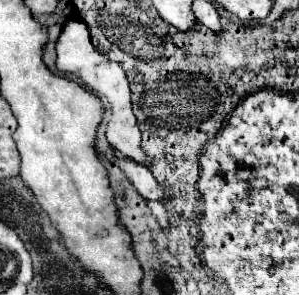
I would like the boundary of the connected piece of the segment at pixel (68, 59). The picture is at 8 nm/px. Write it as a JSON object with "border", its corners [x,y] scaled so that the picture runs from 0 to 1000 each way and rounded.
{"border":[[[231,64],[217,78],[217,98],[204,105],[204,125],[191,139],[191,234],[211,247],[258,254],[311,315],[324,315],[338,336],[351,336],[371,356],[371,410],[358,424],[358,478],[371,485],[371,498],[411,519],[418,539],[505,566],[512,559],[505,532],[472,505],[472,437],[438,369],[438,302],[431,302],[425,254],[398,214],[338,186],[304,153],[298,105],[291,105],[291,85],[278,85],[278,71]]]}

